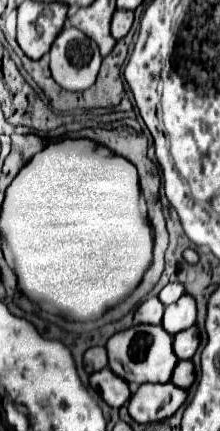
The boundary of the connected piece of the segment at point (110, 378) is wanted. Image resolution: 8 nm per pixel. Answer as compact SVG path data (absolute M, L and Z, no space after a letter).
M108 368L94 372L90 376L90 384L100 390L104 402L108 402L112 408L124 406L130 400L130 394L132 394L126 380L120 380L120 376L114 376L114 372L110 372Z

